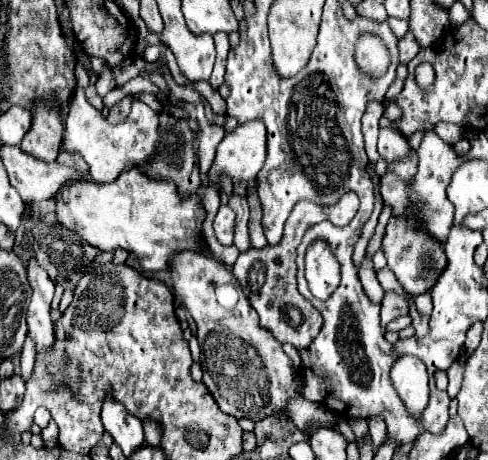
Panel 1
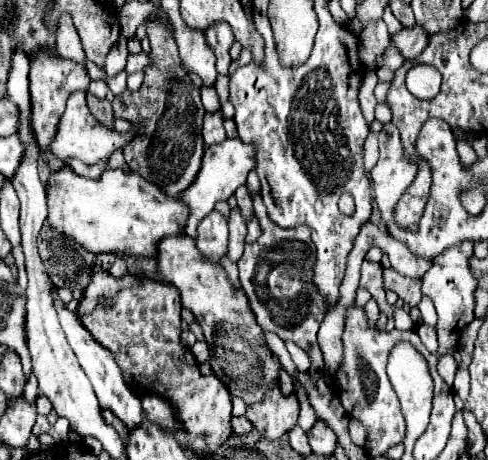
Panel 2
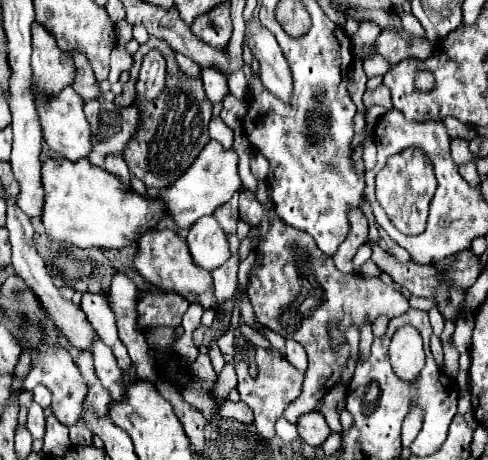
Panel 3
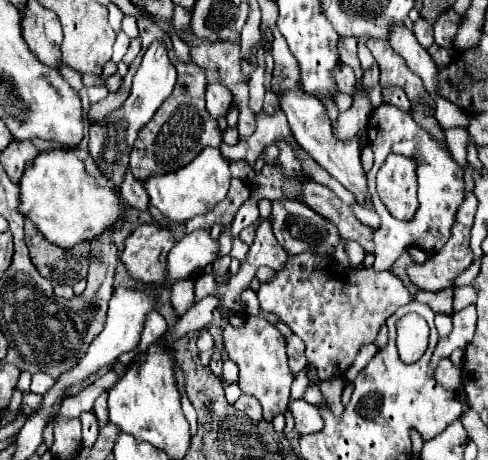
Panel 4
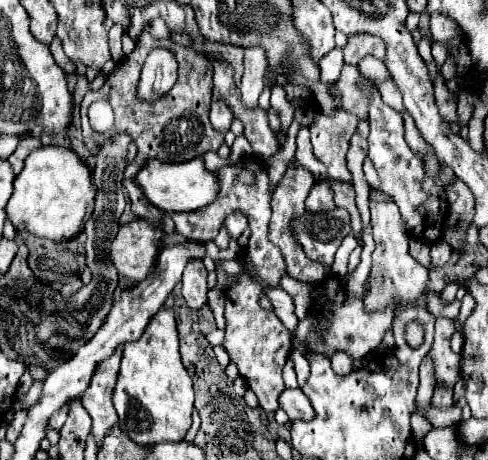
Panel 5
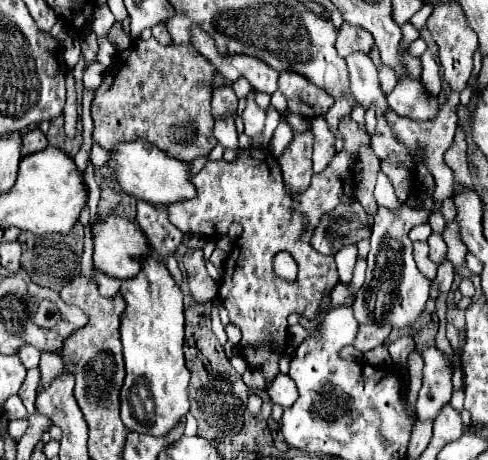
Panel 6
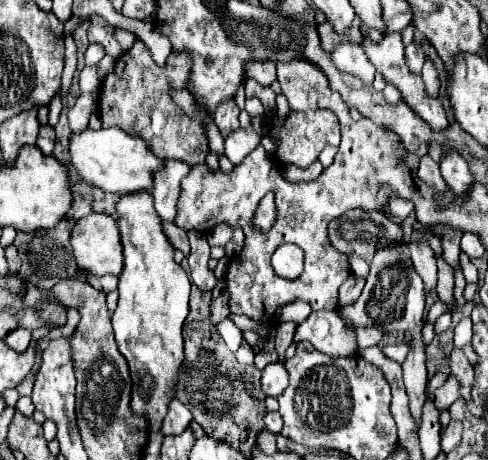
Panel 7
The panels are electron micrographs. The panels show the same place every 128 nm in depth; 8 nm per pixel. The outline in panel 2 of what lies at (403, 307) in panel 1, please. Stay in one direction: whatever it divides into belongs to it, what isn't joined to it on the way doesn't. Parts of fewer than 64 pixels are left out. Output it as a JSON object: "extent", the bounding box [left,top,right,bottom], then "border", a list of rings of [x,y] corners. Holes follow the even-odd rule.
{"extent":[384,268,422,306],"border":[[[384,268],[384,288],[396,292],[408,306],[418,306],[422,292],[420,292],[420,282],[418,278],[408,278],[400,276],[394,268]]]}

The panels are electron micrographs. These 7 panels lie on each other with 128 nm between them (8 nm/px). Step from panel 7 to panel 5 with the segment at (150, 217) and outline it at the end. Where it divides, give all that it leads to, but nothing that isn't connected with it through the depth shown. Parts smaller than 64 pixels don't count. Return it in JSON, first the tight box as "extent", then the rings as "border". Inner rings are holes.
{"extent":[114,306,194,444],"border":[[[162,306],[156,316],[146,326],[144,334],[124,344],[124,356],[122,366],[118,374],[118,384],[114,388],[114,408],[120,418],[120,430],[128,434],[138,444],[160,444],[160,442],[178,442],[184,438],[186,430],[192,424],[192,410],[194,410],[194,390],[192,390],[192,378],[188,370],[182,366],[180,352],[178,352],[178,330],[176,330],[176,318],[174,308]]]}

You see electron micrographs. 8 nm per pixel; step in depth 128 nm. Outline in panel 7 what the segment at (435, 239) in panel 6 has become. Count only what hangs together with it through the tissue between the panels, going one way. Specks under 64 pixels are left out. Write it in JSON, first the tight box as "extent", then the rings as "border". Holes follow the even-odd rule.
{"extent":[436,258,456,312],"border":[[[438,258],[438,286],[436,292],[442,302],[450,306],[450,312],[456,312],[456,300],[454,300],[454,270]]]}

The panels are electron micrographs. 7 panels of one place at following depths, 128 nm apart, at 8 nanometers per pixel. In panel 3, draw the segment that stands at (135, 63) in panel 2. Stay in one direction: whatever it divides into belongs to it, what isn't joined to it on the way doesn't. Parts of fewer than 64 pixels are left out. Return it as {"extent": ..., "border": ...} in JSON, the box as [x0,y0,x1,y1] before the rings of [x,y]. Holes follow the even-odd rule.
{"extent":[108,46,132,84],"border":[[[116,46],[116,48],[112,50],[112,58],[110,58],[110,74],[108,74],[110,84],[118,82],[120,72],[130,70],[130,66],[132,66],[132,56],[126,52],[124,46]]]}

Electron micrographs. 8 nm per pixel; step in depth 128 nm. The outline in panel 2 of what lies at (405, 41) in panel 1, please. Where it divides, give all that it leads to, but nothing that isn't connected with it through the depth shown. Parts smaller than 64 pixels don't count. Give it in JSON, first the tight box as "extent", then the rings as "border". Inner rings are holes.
{"extent":[382,46,404,70],"border":[[[388,46],[386,52],[384,52],[384,58],[382,58],[382,66],[390,68],[390,70],[396,70],[396,68],[400,68],[402,62],[404,62],[404,58],[400,58],[400,54],[396,52],[396,48]]]}

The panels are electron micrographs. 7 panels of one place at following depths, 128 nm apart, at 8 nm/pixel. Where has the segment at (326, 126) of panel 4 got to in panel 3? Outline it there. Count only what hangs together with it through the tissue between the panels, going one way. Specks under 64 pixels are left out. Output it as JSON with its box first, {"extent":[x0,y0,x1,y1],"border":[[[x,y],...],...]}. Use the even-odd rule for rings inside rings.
{"extent":[246,20,292,102],"border":[[[252,20],[246,26],[246,36],[254,52],[254,58],[260,60],[262,84],[282,102],[290,102],[292,100],[292,72],[272,32],[268,32],[258,20]]]}

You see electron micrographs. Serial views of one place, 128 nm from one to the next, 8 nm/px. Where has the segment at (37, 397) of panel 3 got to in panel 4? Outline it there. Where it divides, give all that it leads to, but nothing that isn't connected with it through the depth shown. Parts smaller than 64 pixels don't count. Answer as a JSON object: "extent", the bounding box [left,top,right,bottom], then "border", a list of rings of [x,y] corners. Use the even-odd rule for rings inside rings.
{"extent":[30,374,52,394],"border":[[[34,374],[32,376],[32,386],[30,386],[30,390],[32,392],[36,392],[36,394],[44,394],[50,386],[52,386],[52,378],[48,376],[48,374]]]}

